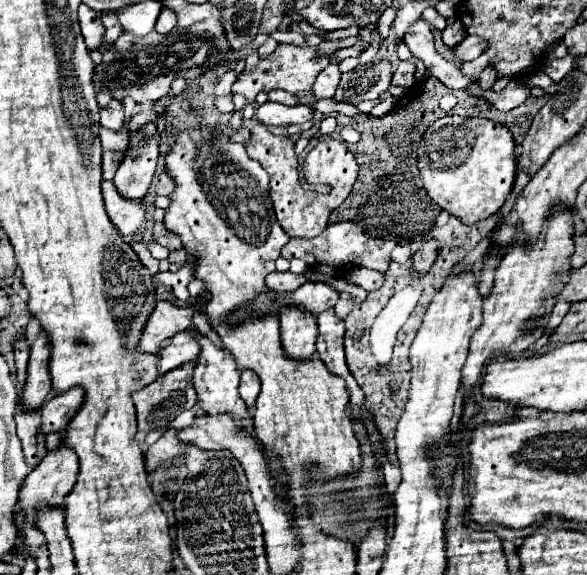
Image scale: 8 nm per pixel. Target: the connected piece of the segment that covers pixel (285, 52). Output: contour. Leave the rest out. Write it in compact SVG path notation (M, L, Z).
M278 45L278 49L264 61L258 63L258 67L252 73L242 73L236 83L232 85L232 93L244 95L248 101L254 101L254 97L260 91L272 91L272 89L284 89L290 93L302 93L310 91L314 79L318 73L328 65L328 55L316 57L316 47L294 47L294 45Z

